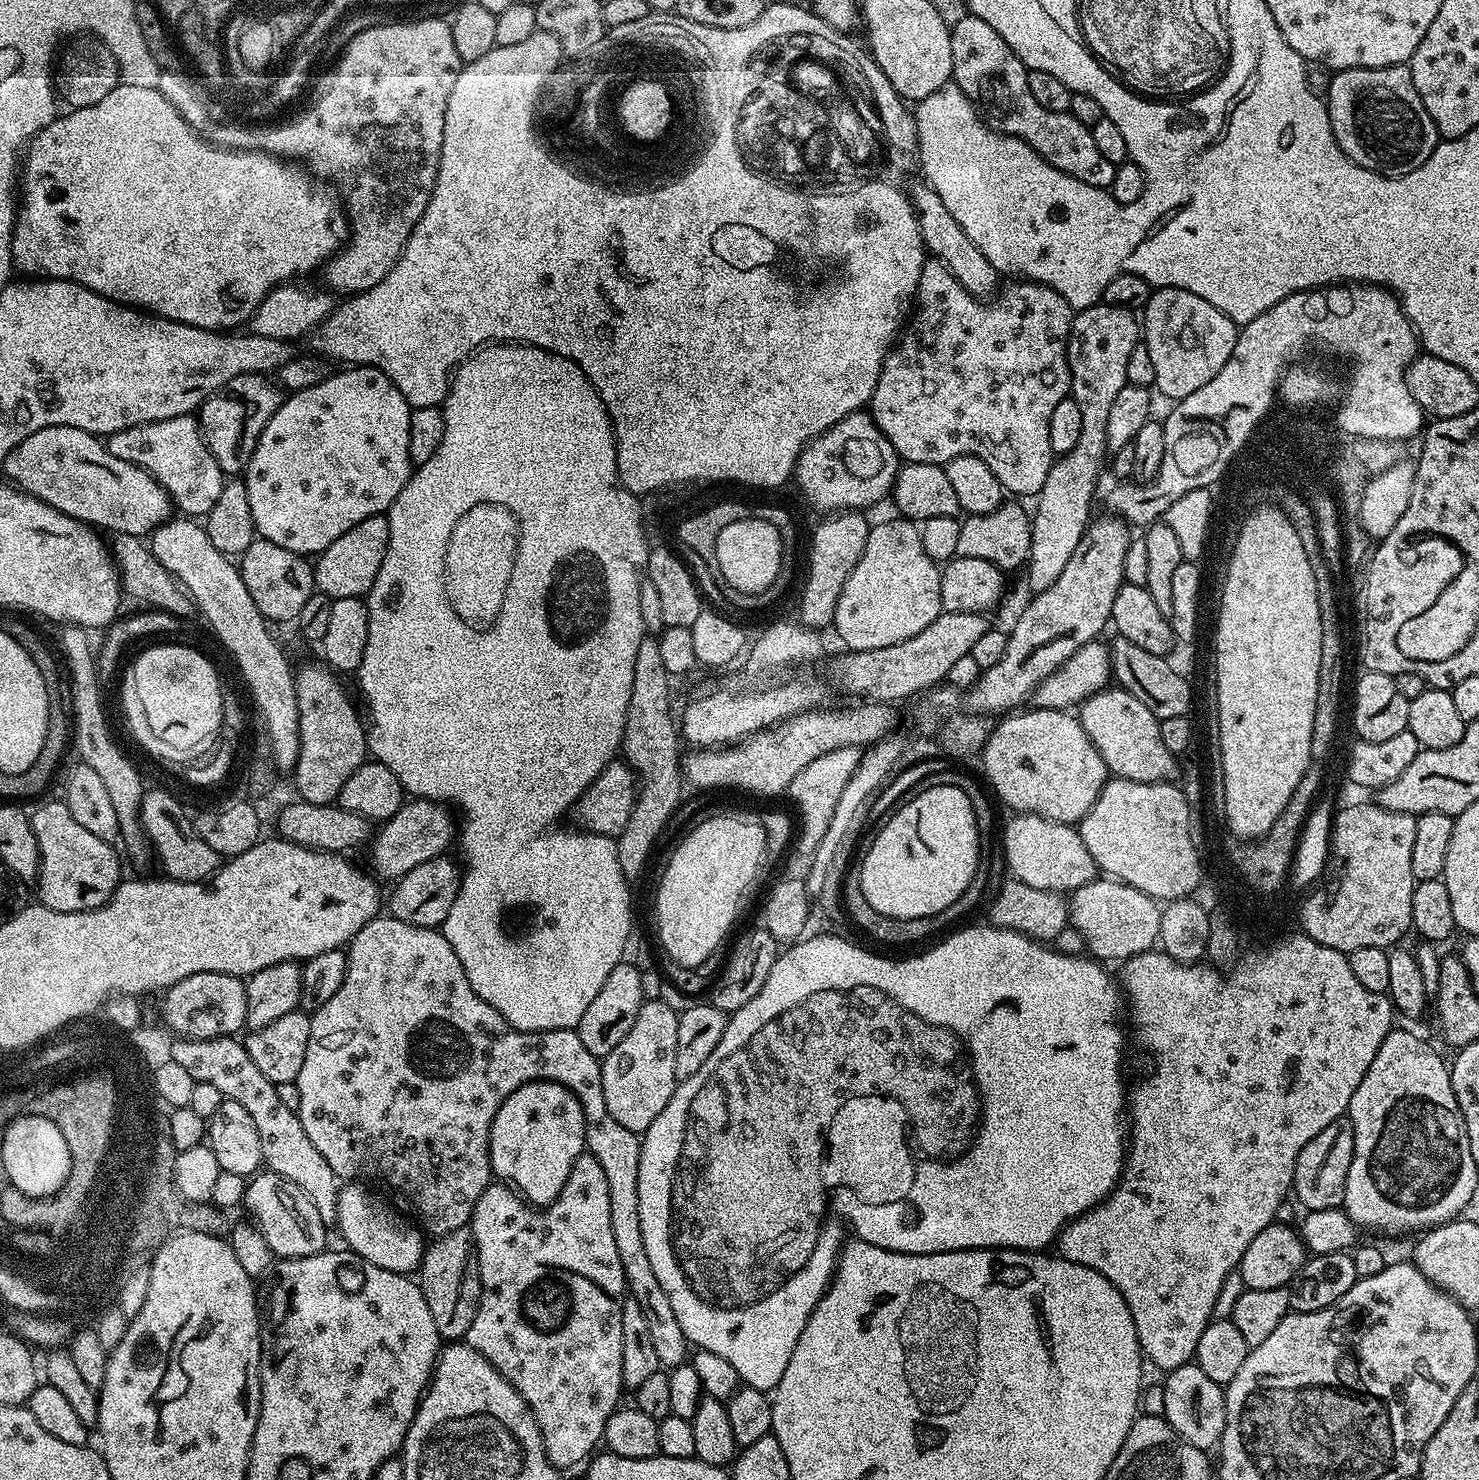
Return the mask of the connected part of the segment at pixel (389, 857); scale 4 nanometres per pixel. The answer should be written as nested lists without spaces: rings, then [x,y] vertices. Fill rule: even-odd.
[[[409,799],[390,819],[383,821],[375,829],[370,841],[371,871],[381,881],[395,882],[402,874],[414,870],[414,866],[419,866],[435,856],[445,855],[458,836],[458,820],[454,812],[452,817],[452,812],[449,805],[437,804],[434,800]]]

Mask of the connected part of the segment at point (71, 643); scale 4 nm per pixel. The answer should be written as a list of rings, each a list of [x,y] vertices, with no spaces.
[[[65,625],[61,631],[60,644],[70,670],[68,698],[74,727],[74,748],[76,744],[81,763],[88,764],[90,770],[95,770],[102,777],[102,783],[110,793],[110,803],[114,805],[114,814],[118,814],[120,840],[128,847],[129,854],[138,863],[144,864],[148,856],[150,860],[144,830],[140,827],[140,800],[144,797],[146,785],[140,781],[139,770],[120,753],[119,746],[108,733],[108,724],[104,721],[104,704],[100,701],[99,667],[94,646],[90,644],[89,631],[76,625]]]

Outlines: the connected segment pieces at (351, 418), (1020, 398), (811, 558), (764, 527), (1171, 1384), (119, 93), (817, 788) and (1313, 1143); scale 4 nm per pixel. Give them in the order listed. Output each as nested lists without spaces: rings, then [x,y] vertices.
[[[348,366],[340,371],[344,372],[333,371],[322,382],[318,382],[318,386],[310,386],[301,392],[291,393],[283,401],[279,410],[270,418],[270,422],[266,422],[254,446],[252,457],[248,460],[248,466],[242,473],[246,494],[250,498],[250,514],[254,518],[259,539],[274,542],[274,546],[286,546],[286,550],[298,552],[305,558],[324,552],[326,546],[334,542],[334,538],[342,538],[342,534],[358,526],[358,522],[387,513],[389,506],[396,501],[402,486],[406,486],[414,471],[410,458],[410,414],[413,408],[408,405],[406,398],[402,398],[402,390],[398,390],[398,386],[394,386],[394,382],[390,382],[390,378],[386,378],[386,374],[382,374],[382,370],[377,368]]]
[[[935,258],[925,259],[914,297],[916,309],[911,313],[910,323],[903,329],[898,343],[884,359],[884,365],[878,374],[878,386],[874,386],[874,394],[870,401],[870,415],[876,428],[882,430],[882,434],[886,436],[890,446],[894,446],[901,461],[909,464],[939,464],[943,466],[959,456],[977,456],[982,458],[982,462],[986,462],[986,466],[990,466],[994,478],[998,478],[1000,487],[1004,489],[1005,493],[1017,492],[1020,496],[1032,498],[1040,493],[1042,482],[1046,482],[1046,474],[1050,474],[1052,469],[1054,453],[1050,446],[1050,418],[1054,415],[1054,406],[1058,406],[1058,402],[1066,399],[1072,386],[1068,369],[1068,335],[1072,329],[1074,310],[1066,302],[1066,298],[1062,298],[1062,294],[1058,294],[1053,288],[1047,288],[1044,284],[1031,282],[1009,284],[1012,285],[1004,293],[1001,291],[991,302],[985,302],[983,299],[971,296],[960,285],[958,278],[954,278],[954,274],[950,274],[950,270],[942,261]]]
[[[840,510],[828,514],[812,532],[812,549],[808,552],[808,577],[804,580],[804,589],[800,592],[799,623],[813,630],[824,630],[832,624],[838,606],[838,598],[842,594],[842,586],[846,586],[846,578],[852,568],[862,558],[862,550],[866,546],[870,520],[860,510]]]
[[[750,514],[745,520],[730,522],[730,526],[726,526],[722,534],[718,534],[716,543],[720,579],[730,582],[734,590],[747,596],[760,596],[767,593],[778,578],[783,549],[784,543],[778,530],[774,530],[770,522],[761,520],[759,515]]]
[[[1194,1362],[1178,1366],[1163,1378],[1165,1380],[1162,1415],[1168,1425],[1182,1439],[1190,1442],[1190,1446],[1198,1446],[1205,1450],[1215,1449],[1220,1443],[1226,1422],[1224,1388],[1210,1382],[1210,1378],[1206,1378],[1206,1374],[1202,1374],[1202,1370]]]
[[[119,83],[100,102],[65,112],[65,116],[64,113],[57,115],[50,126],[32,137],[18,176],[18,211],[16,229],[12,232],[12,263],[15,271],[25,277],[69,280],[153,316],[164,316],[168,320],[199,328],[236,330],[239,324],[247,325],[251,321],[256,309],[273,288],[295,281],[295,276],[304,276],[316,267],[319,269],[327,265],[350,235],[350,221],[345,209],[338,203],[337,193],[327,183],[317,179],[307,167],[271,156],[269,152],[233,150],[209,142],[184,121],[182,114],[178,114],[178,110],[174,110],[174,106],[170,106],[170,102],[166,102],[156,88]]]
[[[842,746],[836,750],[830,750],[828,754],[822,754],[820,758],[814,758],[810,766],[805,766],[790,782],[787,795],[792,796],[796,808],[800,811],[798,816],[798,844],[805,854],[816,851],[818,842],[822,842],[822,836],[826,834],[830,826],[830,818],[834,815],[834,806],[838,806],[838,798],[842,795],[842,788],[850,782],[854,770],[858,770],[862,752],[857,746]]]
[[[1346,1116],[1340,1117],[1316,1134],[1302,1148],[1295,1163],[1292,1180],[1293,1195],[1308,1212],[1341,1207],[1345,1200],[1346,1174],[1353,1162],[1354,1136],[1353,1126]]]

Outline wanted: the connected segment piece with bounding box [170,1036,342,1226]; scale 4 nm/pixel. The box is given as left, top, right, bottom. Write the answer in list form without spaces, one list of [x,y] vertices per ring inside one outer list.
[[[231,1036],[216,1037],[213,1040],[180,1038],[175,1042],[177,1044],[173,1046],[170,1058],[187,1070],[190,1078],[194,1078],[197,1084],[210,1084],[222,1090],[226,1100],[238,1102],[250,1114],[250,1118],[254,1118],[258,1142],[262,1142],[263,1167],[294,1182],[294,1186],[298,1186],[298,1190],[302,1190],[314,1202],[318,1218],[322,1218],[324,1225],[335,1225],[341,1181],[334,1170],[330,1170],[326,1158],[322,1158],[314,1142],[306,1138],[306,1130],[302,1130],[299,1115],[282,1103],[276,1085],[258,1071],[258,1066],[254,1066],[243,1043]]]

